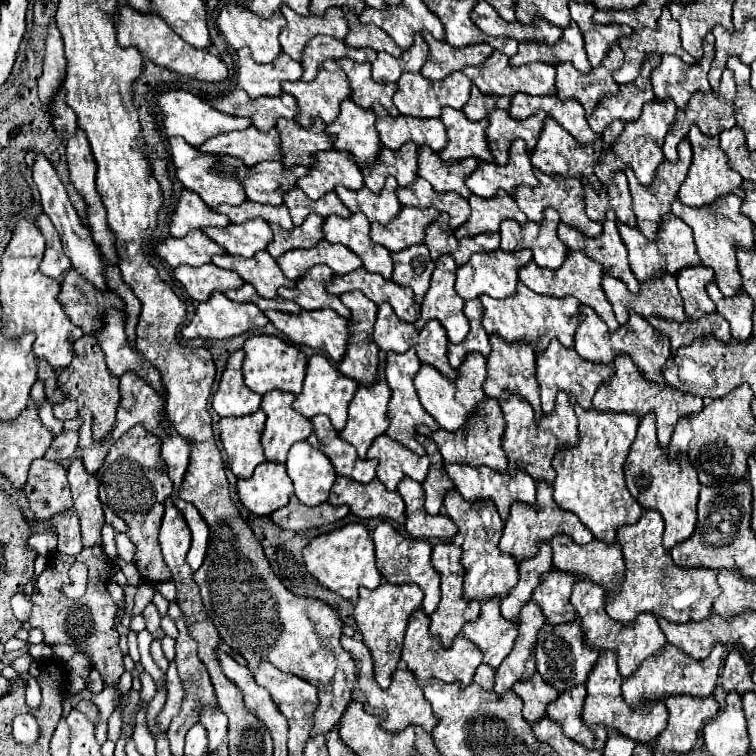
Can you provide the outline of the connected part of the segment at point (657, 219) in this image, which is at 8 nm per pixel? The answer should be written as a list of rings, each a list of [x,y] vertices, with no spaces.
[[[684,139],[680,145],[678,145],[678,163],[668,163],[664,161],[658,171],[656,171],[656,177],[654,177],[654,183],[650,187],[642,187],[638,183],[638,179],[632,175],[632,169],[626,171],[626,177],[628,177],[628,183],[630,183],[630,193],[632,193],[632,199],[634,199],[634,213],[636,213],[636,221],[638,221],[638,229],[648,237],[648,239],[656,239],[656,233],[660,231],[660,225],[662,225],[662,217],[672,213],[672,201],[678,197],[678,189],[680,185],[684,183],[686,175],[688,175],[688,169],[692,165],[692,147],[690,143]]]

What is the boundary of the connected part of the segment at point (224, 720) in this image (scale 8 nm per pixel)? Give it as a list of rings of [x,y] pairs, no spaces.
[[[204,707],[198,715],[198,723],[208,731],[208,755],[210,755],[226,741],[228,717],[224,717],[220,707]]]

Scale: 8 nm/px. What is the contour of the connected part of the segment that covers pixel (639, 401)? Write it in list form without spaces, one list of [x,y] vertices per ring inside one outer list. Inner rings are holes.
[[[620,355],[614,359],[614,377],[612,381],[600,385],[600,389],[596,391],[594,399],[592,399],[594,409],[598,411],[612,411],[612,413],[630,413],[636,417],[644,417],[646,413],[654,413],[656,415],[656,427],[658,427],[658,443],[662,447],[670,445],[674,427],[678,423],[678,419],[688,417],[688,415],[696,415],[702,411],[702,399],[694,397],[694,395],[684,395],[678,389],[672,389],[670,385],[656,385],[656,383],[648,383],[642,373],[636,369],[636,365],[632,363],[632,359],[628,355]],[[620,397],[626,397],[624,401],[620,401]]]

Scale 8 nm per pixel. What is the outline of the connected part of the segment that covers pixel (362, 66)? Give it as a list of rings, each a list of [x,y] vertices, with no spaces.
[[[340,59],[338,65],[344,69],[346,77],[350,79],[350,87],[354,91],[352,101],[358,107],[370,111],[374,101],[376,101],[376,103],[382,103],[384,109],[392,117],[400,115],[396,105],[392,103],[392,97],[394,97],[398,87],[394,83],[376,83],[376,81],[372,81],[370,63],[356,63],[356,61],[350,61],[350,59]]]

